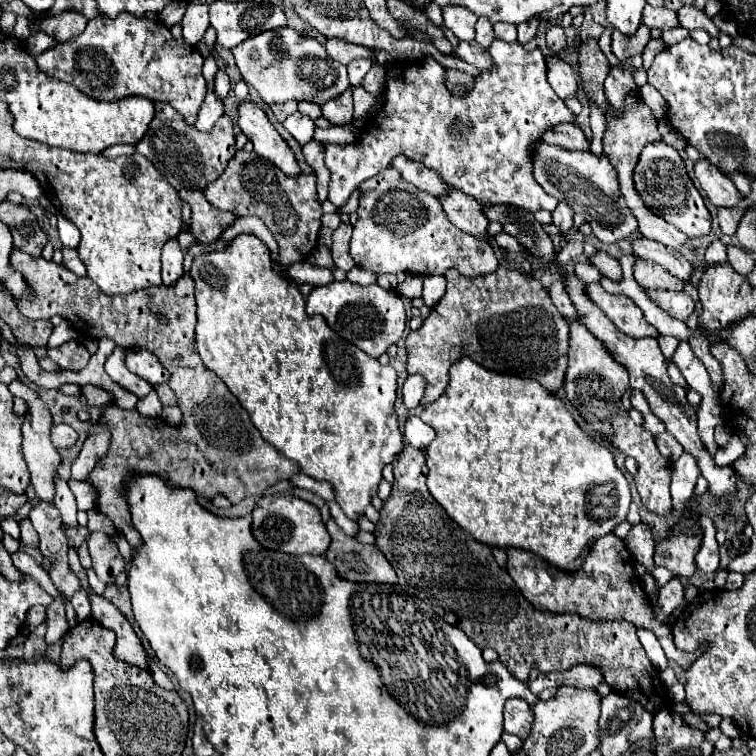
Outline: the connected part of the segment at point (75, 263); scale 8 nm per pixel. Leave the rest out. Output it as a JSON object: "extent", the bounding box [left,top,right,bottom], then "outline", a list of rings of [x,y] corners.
{"extent":[61,247,85,277],"outline":[[[63,247],[61,253],[63,253],[63,265],[65,265],[67,269],[71,269],[75,275],[83,277],[83,275],[85,275],[85,265],[81,263],[77,249],[67,249],[67,247]]]}

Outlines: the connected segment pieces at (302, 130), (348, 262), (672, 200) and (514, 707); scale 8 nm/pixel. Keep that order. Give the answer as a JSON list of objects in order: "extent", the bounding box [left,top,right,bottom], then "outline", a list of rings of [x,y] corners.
[{"extent":[283,111,315,145],"outline":[[[299,111],[291,113],[291,115],[283,121],[283,127],[285,127],[301,145],[309,143],[309,141],[313,139],[313,133],[315,133],[315,123],[313,123],[309,117],[305,117],[303,113],[299,113]]]},{"extent":[331,224,355,271],"outline":[[[340,224],[339,227],[333,232],[331,255],[333,255],[333,261],[339,269],[343,271],[349,271],[355,263],[353,259],[349,257],[349,243],[352,236],[352,225]]]},{"extent":[633,141,711,239],"outline":[[[663,141],[649,143],[639,157],[633,177],[635,177],[635,187],[637,187],[639,195],[643,197],[645,205],[653,213],[663,217],[671,225],[675,225],[679,231],[683,231],[691,239],[703,237],[709,233],[711,213],[707,211],[701,193],[695,189],[693,181],[689,179],[689,175],[685,171],[685,161],[681,159],[681,155],[673,147],[669,147]]]},{"extent":[505,699,531,739],"outline":[[[509,699],[505,703],[505,731],[523,739],[531,727],[531,707],[523,699]]]}]

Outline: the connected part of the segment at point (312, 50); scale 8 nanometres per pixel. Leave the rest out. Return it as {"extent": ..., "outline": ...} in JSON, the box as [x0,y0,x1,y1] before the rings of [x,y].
{"extent":[231,27,349,105],"outline":[[[283,27],[283,29],[273,29],[273,31],[265,31],[261,35],[255,35],[243,43],[239,43],[239,47],[231,49],[235,63],[241,71],[241,77],[247,85],[255,87],[261,95],[261,99],[265,103],[285,103],[289,99],[295,101],[313,101],[323,105],[325,101],[329,101],[331,97],[337,97],[339,93],[343,93],[349,87],[349,79],[347,79],[347,69],[345,65],[337,63],[337,61],[329,61],[329,55],[325,51],[325,47],[317,41],[317,39],[307,39],[301,37],[297,31]]]}

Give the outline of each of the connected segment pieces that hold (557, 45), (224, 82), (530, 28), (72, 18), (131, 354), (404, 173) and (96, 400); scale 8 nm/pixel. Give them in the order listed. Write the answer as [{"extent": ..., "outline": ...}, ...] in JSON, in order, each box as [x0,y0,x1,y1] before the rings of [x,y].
[{"extent":[547,25,567,51],"outline":[[[553,25],[549,31],[547,31],[547,45],[555,51],[567,47],[567,41],[565,41],[565,35],[563,35],[563,27],[559,25]]]},{"extent":[215,69,231,99],"outline":[[[219,69],[217,75],[215,75],[215,93],[217,93],[221,99],[225,99],[227,93],[229,93],[229,89],[231,89],[231,85],[229,85],[229,77],[227,77],[225,71]]]},{"extent":[517,19,541,43],"outline":[[[529,19],[527,23],[521,23],[517,27],[517,31],[519,31],[519,43],[525,43],[525,41],[533,39],[535,33],[537,33],[537,29],[539,29],[539,23],[541,23],[541,19]]]},{"extent":[35,11,87,43],"outline":[[[63,11],[61,15],[55,17],[37,19],[35,27],[37,31],[55,37],[59,43],[65,43],[83,33],[83,27],[87,27],[87,17],[79,11]]]},{"extent":[125,349,167,385],"outline":[[[127,349],[125,363],[131,373],[139,375],[141,379],[149,381],[151,385],[159,385],[159,383],[167,381],[165,367],[159,363],[157,355],[151,355],[151,351],[147,351],[147,349]]]},{"extent":[391,155,447,195],"outline":[[[397,155],[391,161],[391,167],[397,169],[403,179],[407,179],[409,183],[413,183],[421,191],[427,191],[431,195],[443,195],[443,193],[447,193],[447,183],[443,183],[443,179],[433,169],[429,169],[425,165],[419,165],[419,163],[407,159],[405,155]]]},{"extent":[83,385,115,407],"outline":[[[85,385],[85,387],[83,387],[83,395],[87,397],[89,407],[105,407],[105,405],[115,403],[113,393],[109,393],[109,391],[105,391],[105,389],[99,389],[99,387]]]}]

